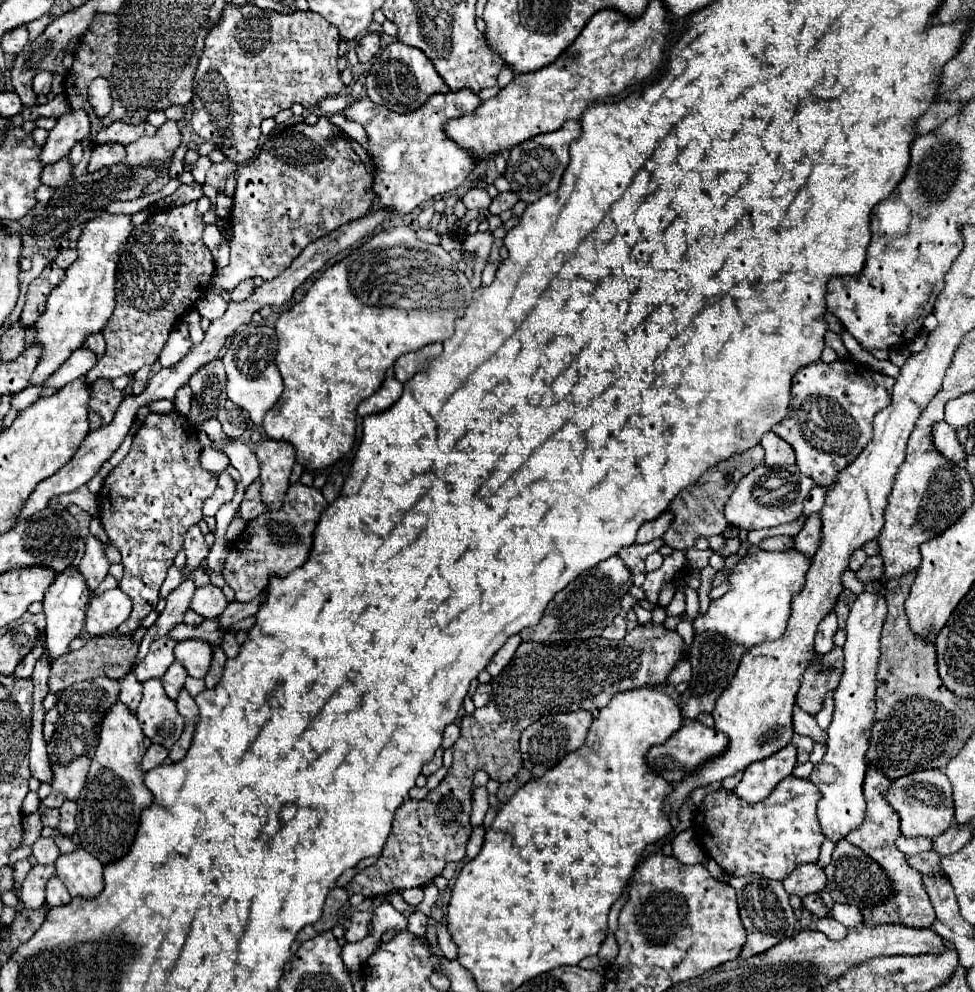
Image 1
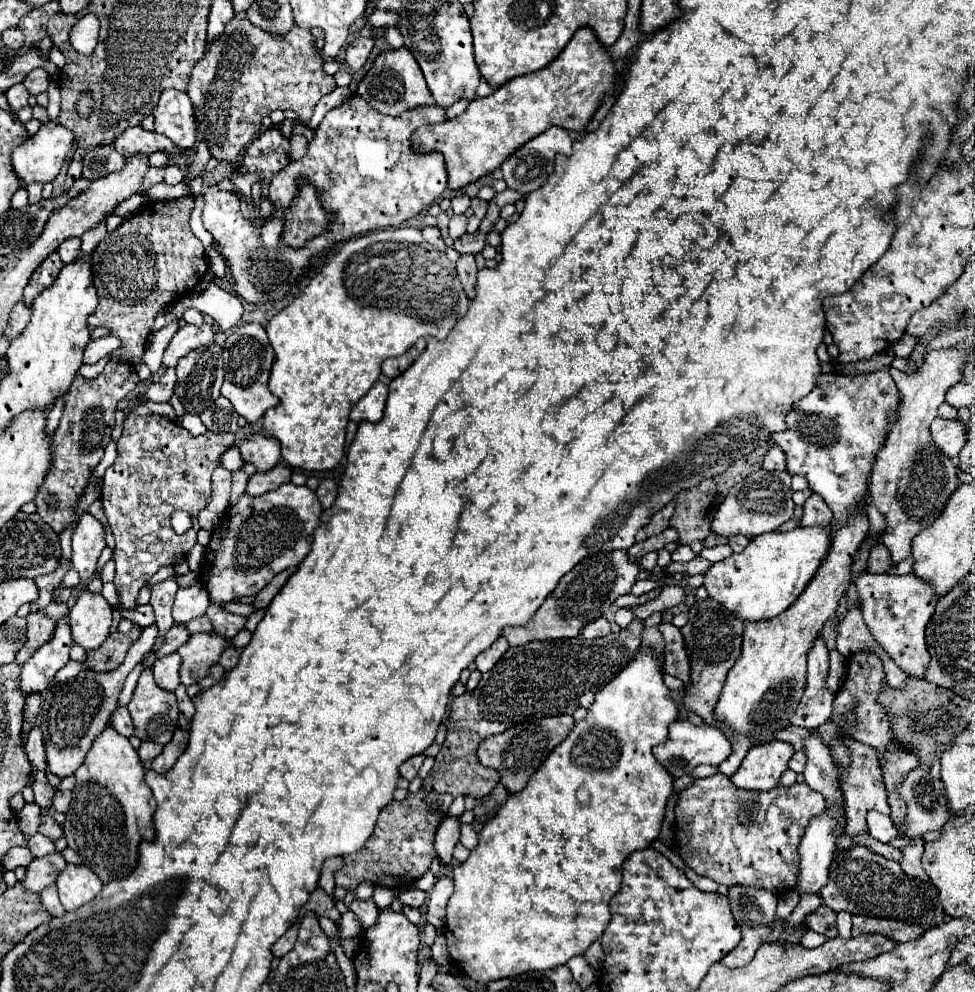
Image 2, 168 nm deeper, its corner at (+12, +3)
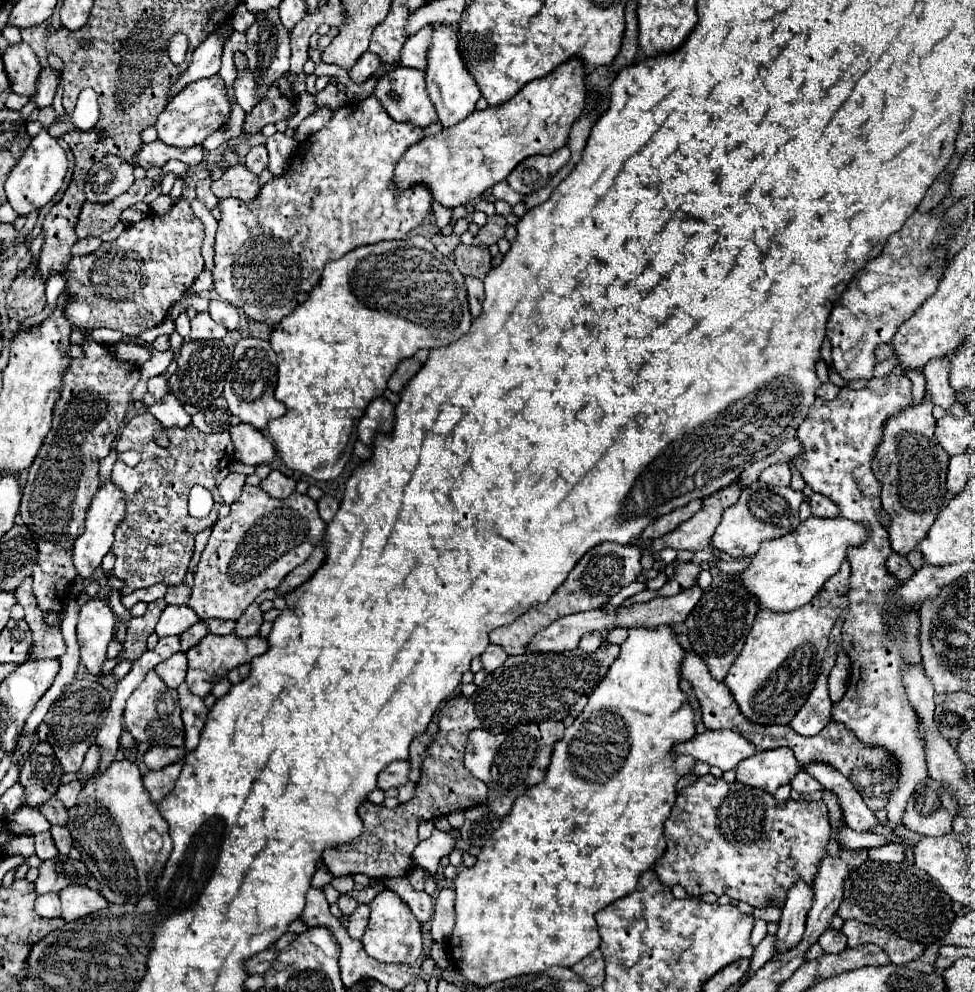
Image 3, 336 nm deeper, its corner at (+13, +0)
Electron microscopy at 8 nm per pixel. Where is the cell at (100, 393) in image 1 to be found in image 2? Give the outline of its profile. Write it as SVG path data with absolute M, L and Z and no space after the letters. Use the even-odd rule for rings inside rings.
M109 361L95 379L85 379L85 377L77 375L75 383L71 385L61 423L53 435L55 461L53 461L49 475L45 477L45 483L39 487L39 493L35 497L37 513L57 533L61 533L75 519L73 509L75 509L77 497L83 491L83 487L87 485L91 471L101 461L105 445L111 441L111 431L115 427L117 403L125 395L129 395L135 389L135 385L139 383L135 367L129 365L129 371L127 371L125 365L127 363Z

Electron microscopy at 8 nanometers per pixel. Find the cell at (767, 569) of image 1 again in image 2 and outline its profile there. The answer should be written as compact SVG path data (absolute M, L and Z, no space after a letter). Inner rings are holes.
M797 527L787 533L763 533L745 551L713 563L703 573L703 587L741 621L767 621L783 613L805 589L829 549L827 527Z

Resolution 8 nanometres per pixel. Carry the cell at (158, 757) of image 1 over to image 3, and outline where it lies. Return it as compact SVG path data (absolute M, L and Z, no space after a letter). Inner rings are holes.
M152 746L146 754L144 754L144 764L148 766L148 770L162 770L170 764L180 762L186 756L186 748L162 748L162 746Z

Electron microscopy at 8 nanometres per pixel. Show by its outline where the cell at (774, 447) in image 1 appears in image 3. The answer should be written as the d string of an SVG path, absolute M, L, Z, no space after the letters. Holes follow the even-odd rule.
M772 464L768 466L760 478L760 482L770 484L770 486L790 486L790 470L788 464Z

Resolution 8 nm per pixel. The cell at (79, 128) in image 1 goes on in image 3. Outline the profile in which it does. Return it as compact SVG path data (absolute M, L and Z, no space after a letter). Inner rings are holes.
M42 130L36 138L32 138L28 150L18 160L18 164L14 166L14 170L6 180L6 194L14 212L18 216L28 216L34 210L42 210L60 190L62 180L66 176L66 168L68 168L66 150L58 144L56 138L52 138L46 130Z

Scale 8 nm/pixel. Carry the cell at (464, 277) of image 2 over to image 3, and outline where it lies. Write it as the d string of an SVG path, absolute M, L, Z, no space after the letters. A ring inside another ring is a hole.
M466 278L466 288L468 288L470 312L472 316L478 316L482 312L482 302L484 302L484 284L478 278Z

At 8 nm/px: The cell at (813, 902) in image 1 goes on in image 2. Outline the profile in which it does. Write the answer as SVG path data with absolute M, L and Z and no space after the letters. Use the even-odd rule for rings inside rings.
M819 905L813 913L809 913L809 915L805 917L805 925L807 925L807 929L817 931L817 933L823 933L823 935L827 935L829 939L831 939L831 937L837 937L835 913L833 913L831 907L827 907L827 905Z

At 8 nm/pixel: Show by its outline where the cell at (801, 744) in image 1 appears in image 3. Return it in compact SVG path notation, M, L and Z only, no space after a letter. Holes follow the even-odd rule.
M800 770L796 774L796 778L794 778L794 782L790 786L800 794L812 794L812 792L820 792L822 790L822 786L812 776L808 776L804 770Z

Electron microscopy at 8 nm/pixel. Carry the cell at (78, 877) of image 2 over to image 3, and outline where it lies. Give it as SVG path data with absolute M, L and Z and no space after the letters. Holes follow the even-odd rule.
M68 886L66 890L60 892L60 900L62 900L62 918L66 922L74 922L108 906L104 896L96 890L90 890L88 886Z

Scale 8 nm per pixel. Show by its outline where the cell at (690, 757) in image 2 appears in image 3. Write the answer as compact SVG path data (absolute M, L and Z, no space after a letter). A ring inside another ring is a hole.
M706 730L704 734L696 734L690 742L676 744L674 750L678 754L694 756L710 766L718 766L720 770L732 770L738 762L758 752L750 740L734 730Z

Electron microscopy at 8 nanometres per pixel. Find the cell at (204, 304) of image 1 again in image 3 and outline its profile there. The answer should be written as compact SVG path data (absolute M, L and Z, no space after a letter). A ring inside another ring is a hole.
M180 314L176 320L174 320L174 324L176 324L176 332L186 340L188 336L190 336L190 318L188 318L188 314Z

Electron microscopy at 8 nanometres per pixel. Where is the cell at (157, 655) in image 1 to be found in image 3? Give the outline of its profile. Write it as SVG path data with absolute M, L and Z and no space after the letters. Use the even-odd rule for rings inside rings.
M196 622L194 626L190 626L190 630L186 630L184 634L180 634L182 640L182 652L188 652L192 646L196 646L204 636L208 634L204 622Z

